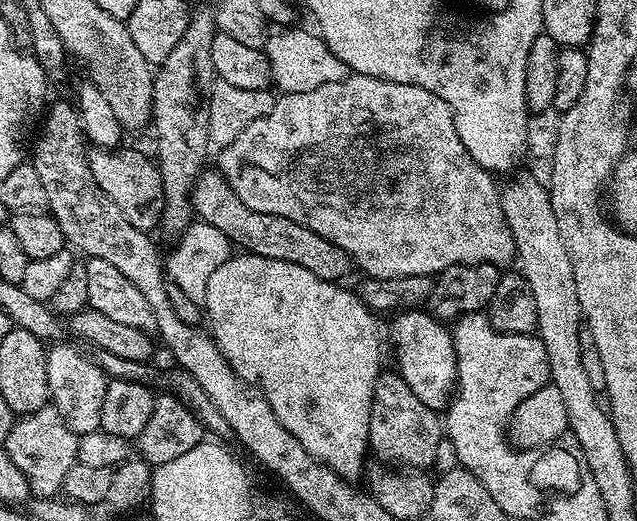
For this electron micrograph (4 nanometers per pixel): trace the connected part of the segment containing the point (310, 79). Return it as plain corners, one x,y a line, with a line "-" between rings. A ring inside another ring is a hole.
282,27
267,36
264,52
270,64
270,80
279,94
316,91
324,83
340,83
351,71
343,61
336,59
317,32
306,29

